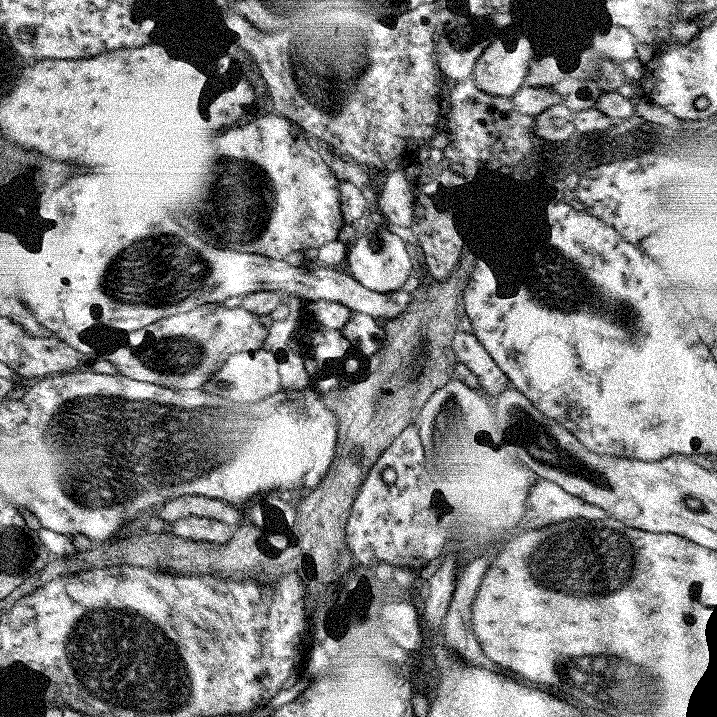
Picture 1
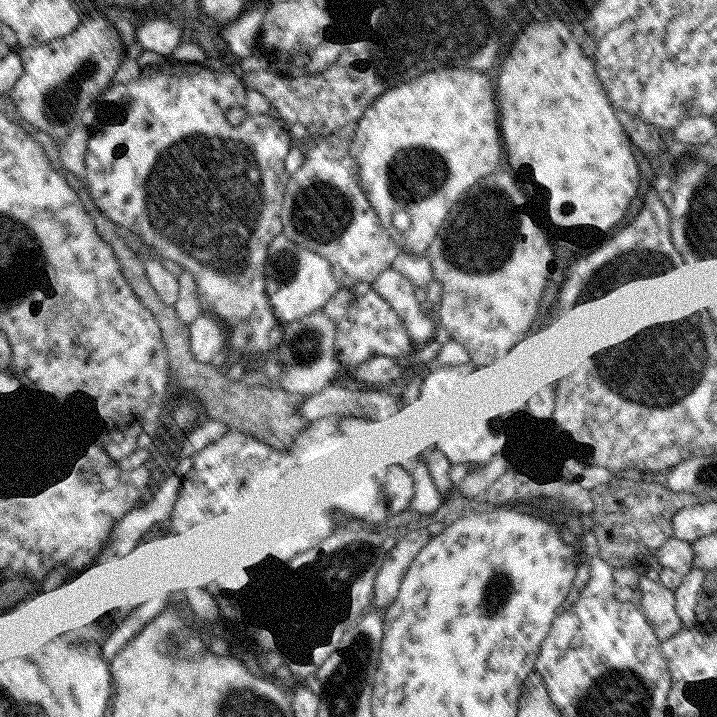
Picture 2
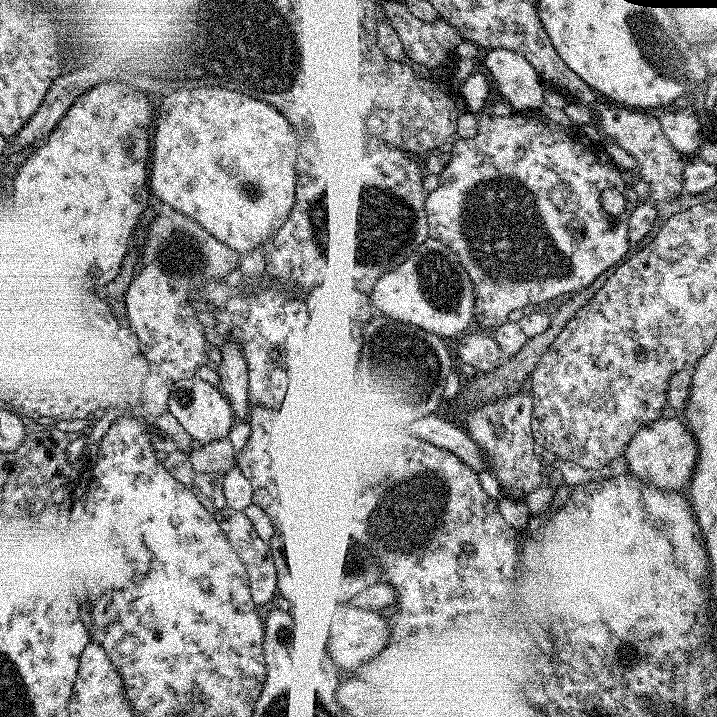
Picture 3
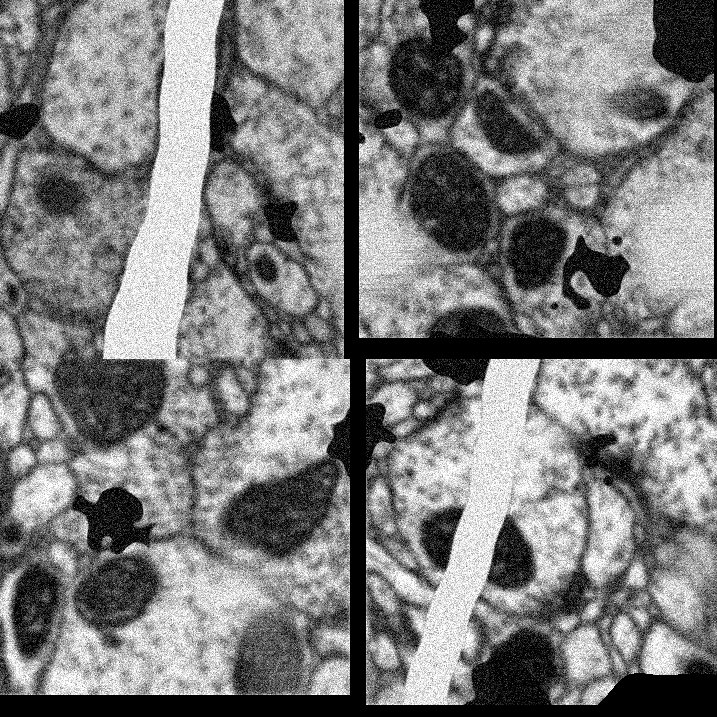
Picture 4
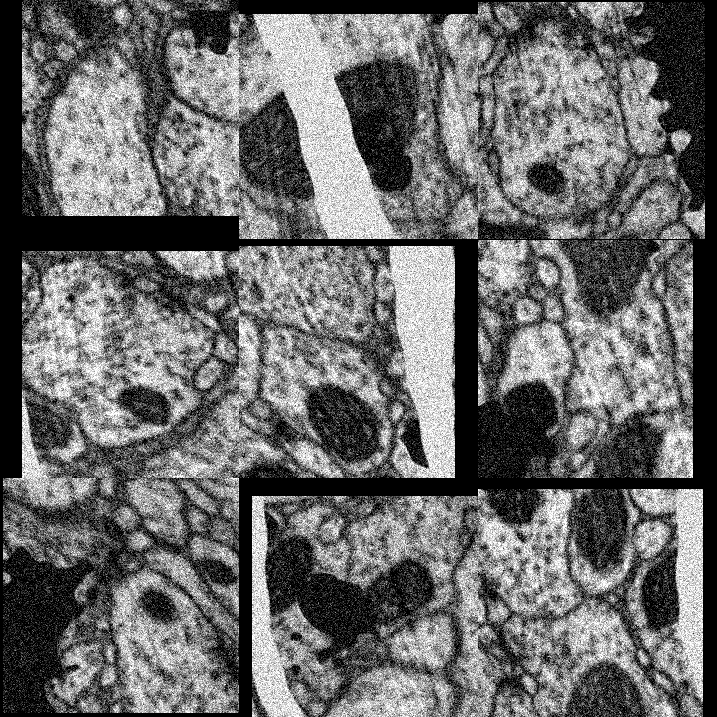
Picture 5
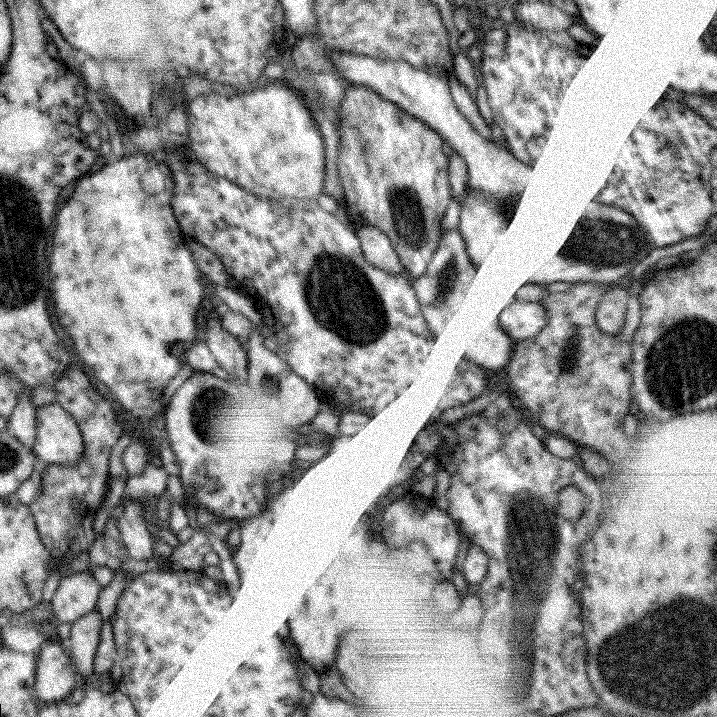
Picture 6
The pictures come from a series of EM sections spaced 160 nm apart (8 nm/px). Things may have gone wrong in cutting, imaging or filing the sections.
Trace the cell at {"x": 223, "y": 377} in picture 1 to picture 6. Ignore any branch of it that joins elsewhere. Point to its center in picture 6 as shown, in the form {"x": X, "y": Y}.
{"x": 507, "y": 217}

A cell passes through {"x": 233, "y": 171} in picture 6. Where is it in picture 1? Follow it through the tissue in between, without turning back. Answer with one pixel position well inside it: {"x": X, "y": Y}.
{"x": 96, "y": 269}

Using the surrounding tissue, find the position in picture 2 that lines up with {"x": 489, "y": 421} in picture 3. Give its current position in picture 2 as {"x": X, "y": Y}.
{"x": 215, "y": 394}

